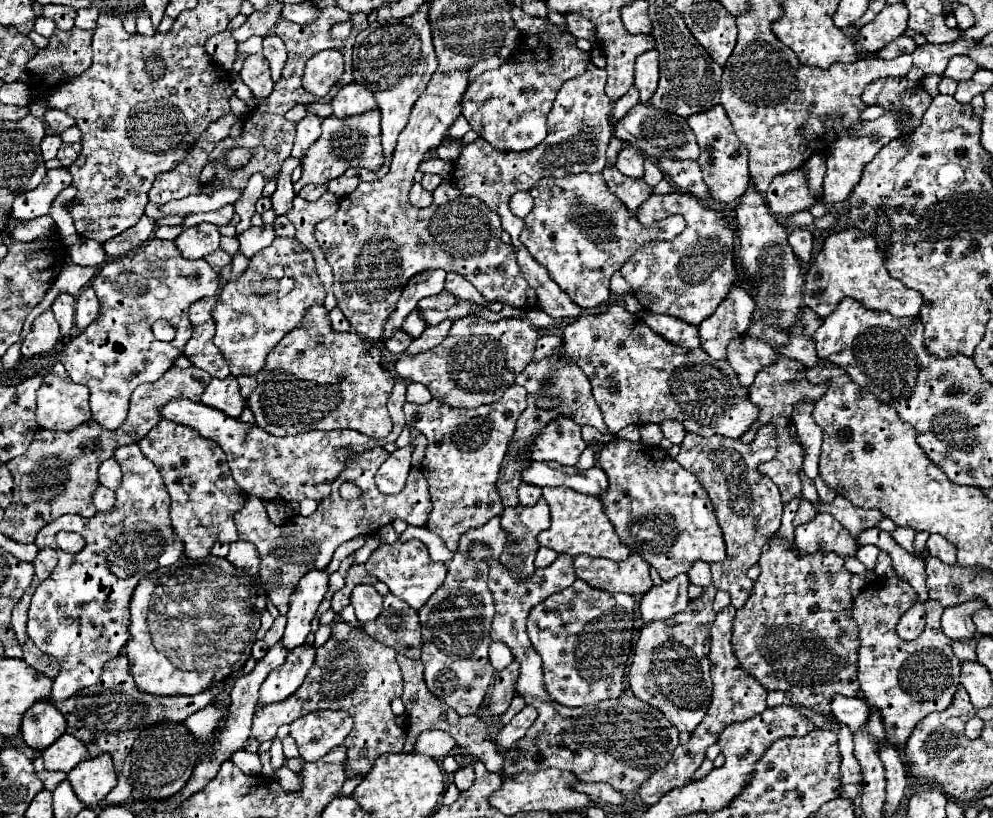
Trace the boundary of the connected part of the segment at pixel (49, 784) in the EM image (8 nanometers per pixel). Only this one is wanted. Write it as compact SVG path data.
M36 758L36 760L34 760L34 768L36 768L38 778L40 778L42 784L46 786L46 790L50 790L50 792L54 792L56 786L66 780L66 774L64 774L64 772L50 772L50 770L46 770L42 758Z

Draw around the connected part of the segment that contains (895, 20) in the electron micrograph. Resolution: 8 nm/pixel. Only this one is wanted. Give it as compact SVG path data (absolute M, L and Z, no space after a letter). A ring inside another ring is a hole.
M888 4L870 24L860 28L858 42L866 52L876 54L884 44L902 36L906 26L908 26L908 8L904 4L892 6Z

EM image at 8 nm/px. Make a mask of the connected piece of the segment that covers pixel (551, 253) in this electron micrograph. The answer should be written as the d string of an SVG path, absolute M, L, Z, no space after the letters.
M602 174L542 178L530 190L530 196L534 198L534 208L524 218L520 242L580 308L596 308L608 302L612 274L628 262L640 244L672 240L686 226L684 218L676 214L644 228L624 208L624 202L610 192Z

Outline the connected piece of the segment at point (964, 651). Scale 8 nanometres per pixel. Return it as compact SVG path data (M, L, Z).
M954 640L952 650L960 662L976 660L976 640Z

